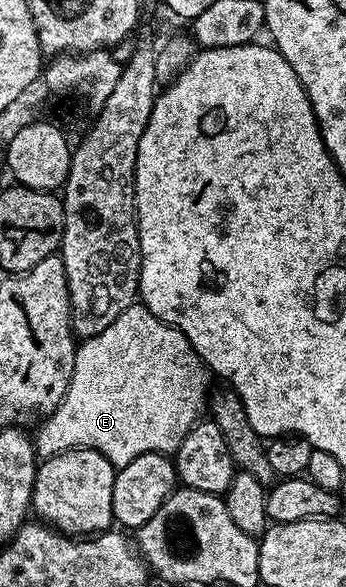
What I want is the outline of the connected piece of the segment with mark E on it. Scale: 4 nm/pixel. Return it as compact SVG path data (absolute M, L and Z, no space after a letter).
M136 302L132 306L128 306L128 310L124 310L124 314L120 314L120 318L116 318L116 322L112 322L112 326L108 326L108 330L100 330L100 334L96 334L87 340L82 340L77 345L74 354L74 369L72 370L68 390L64 394L58 409L51 412L49 416L39 423L42 425L38 428L38 436L36 435L37 455L45 458L55 456L61 452L67 452L73 448L91 448L100 454L104 454L104 458L108 458L108 462L112 462L115 469L120 469L128 462L132 462L132 458L140 458L140 454L148 454L149 452L173 454L177 452L180 442L184 442L184 438L188 435L190 429L199 423L200 417L207 411L208 397L212 391L210 380L212 381L210 369L195 354L194 347L190 345L186 335L170 324L165 324L160 318L156 318L156 314L149 312L145 304Z

